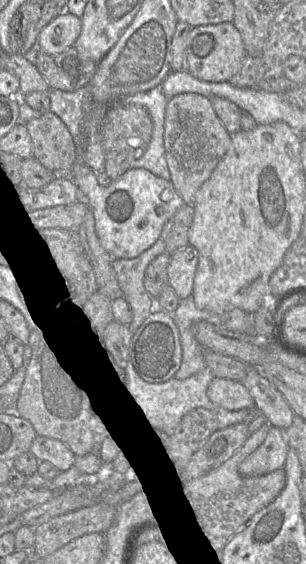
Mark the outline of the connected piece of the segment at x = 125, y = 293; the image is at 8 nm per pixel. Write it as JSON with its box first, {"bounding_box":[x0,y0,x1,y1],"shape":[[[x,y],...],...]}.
{"bounding_box":[112,238,166,331],"shape":[[[160,238],[142,254],[132,259],[116,258],[112,260],[121,295],[127,300],[133,319],[129,324],[136,331],[155,308],[155,300],[147,292],[144,275],[147,266],[166,251],[165,241]]]}

